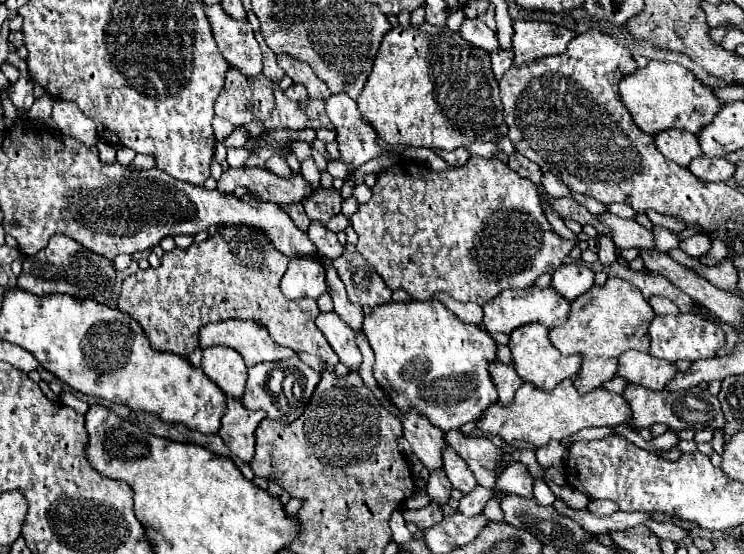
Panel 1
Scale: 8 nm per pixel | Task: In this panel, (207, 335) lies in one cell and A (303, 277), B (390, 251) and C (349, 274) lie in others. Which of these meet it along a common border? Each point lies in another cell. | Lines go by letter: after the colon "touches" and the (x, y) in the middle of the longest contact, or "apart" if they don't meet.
A: apart
B: apart
C: apart

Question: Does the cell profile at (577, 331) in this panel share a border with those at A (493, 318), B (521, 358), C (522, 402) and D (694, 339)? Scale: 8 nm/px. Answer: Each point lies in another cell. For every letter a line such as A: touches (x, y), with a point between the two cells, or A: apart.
A: touches (567, 318)
B: touches (562, 352)
C: touches (582, 392)
D: touches (647, 333)

